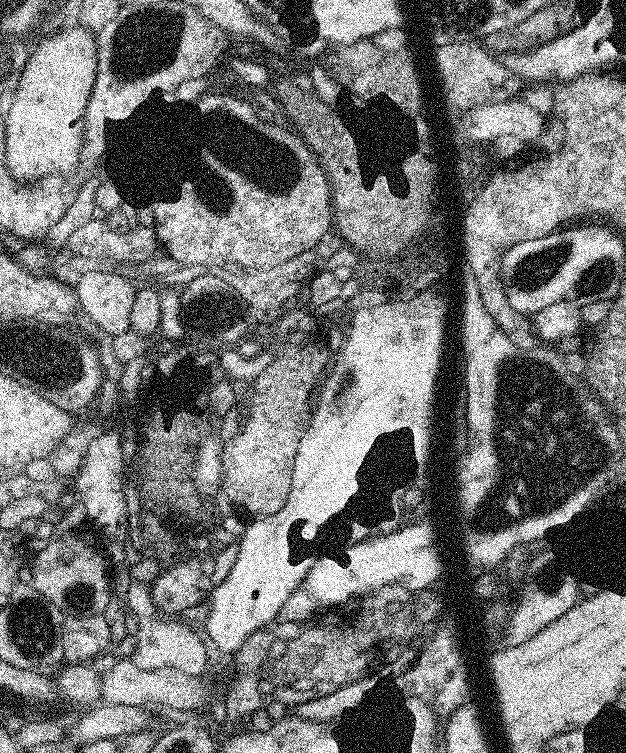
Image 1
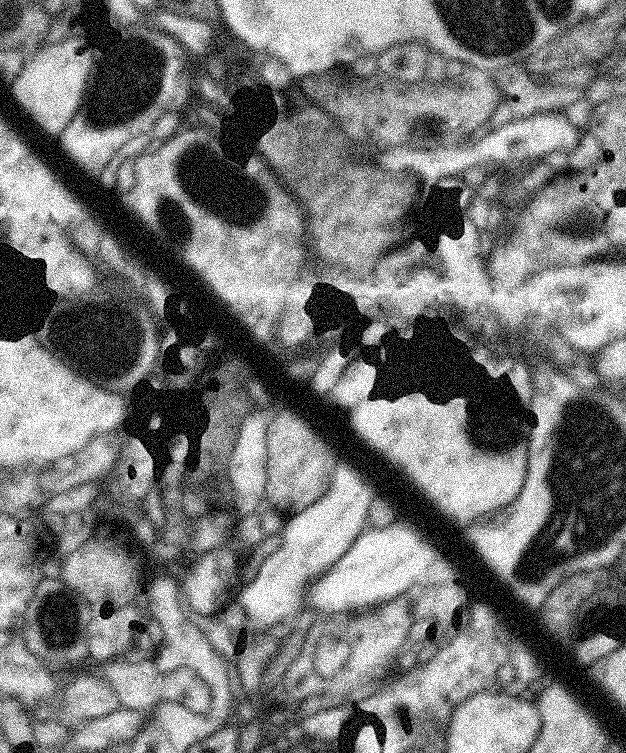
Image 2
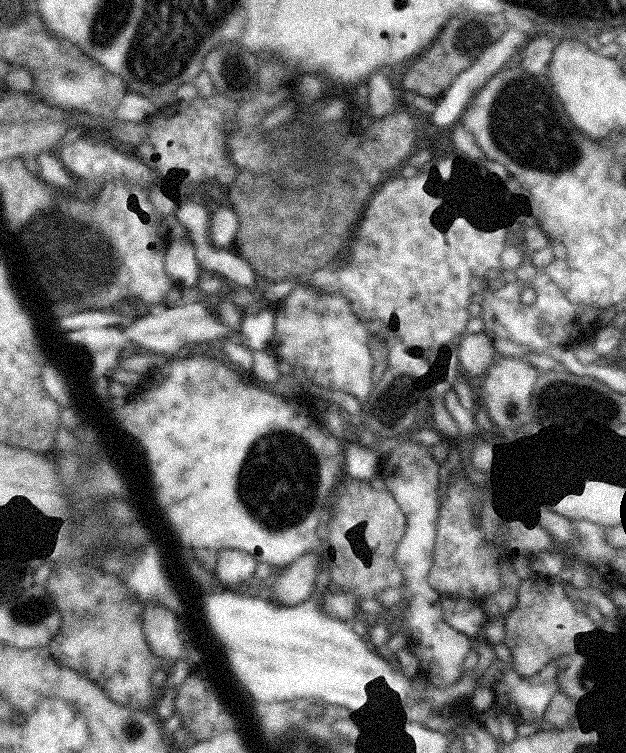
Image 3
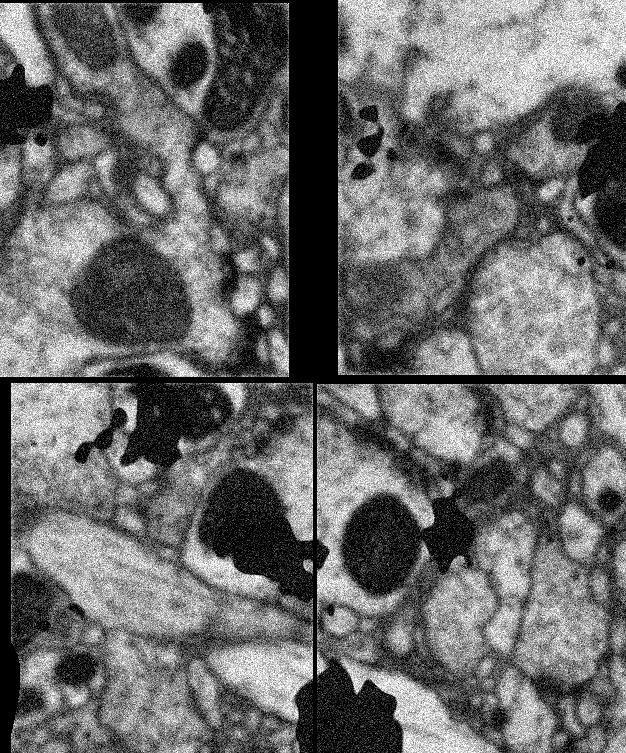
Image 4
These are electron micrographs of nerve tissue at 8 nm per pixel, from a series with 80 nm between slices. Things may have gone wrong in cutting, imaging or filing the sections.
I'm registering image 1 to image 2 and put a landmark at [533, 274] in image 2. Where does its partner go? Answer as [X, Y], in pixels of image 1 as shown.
[498, 245]

